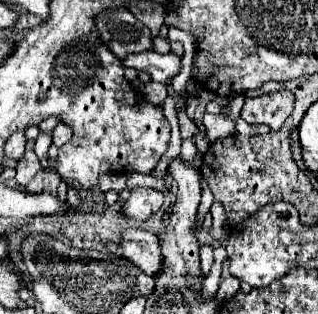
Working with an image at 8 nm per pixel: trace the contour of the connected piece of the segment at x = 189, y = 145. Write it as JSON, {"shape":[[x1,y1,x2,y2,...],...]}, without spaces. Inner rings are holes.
{"shape":[[183,141,183,145,181,145,181,159,187,161,187,163,191,163,191,165,195,165,195,167,199,167,201,155,197,153,193,141]]}

